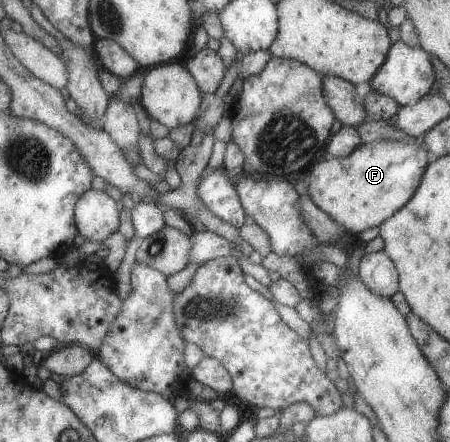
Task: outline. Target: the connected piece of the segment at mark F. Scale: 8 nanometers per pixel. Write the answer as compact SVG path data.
M379 139L360 144L345 158L326 157L326 160L315 163L309 171L308 199L353 235L378 227L415 194L426 169L426 152L417 142Z

